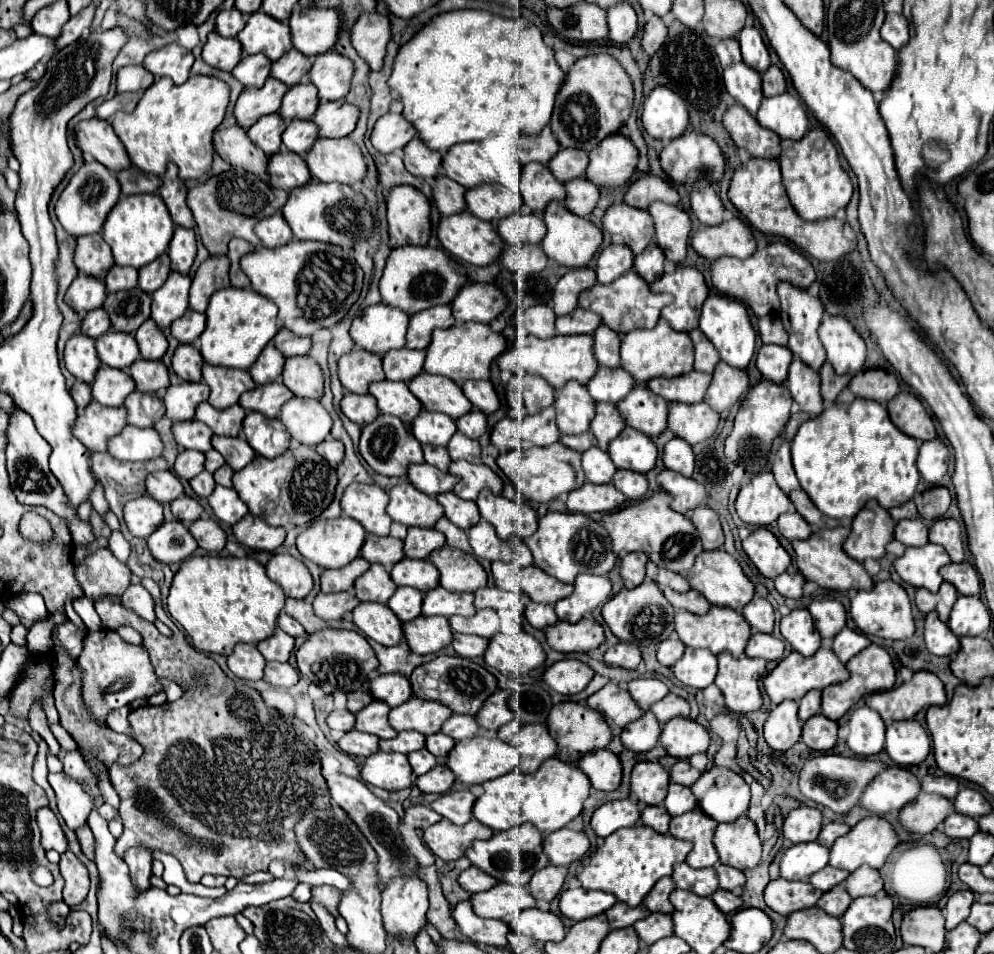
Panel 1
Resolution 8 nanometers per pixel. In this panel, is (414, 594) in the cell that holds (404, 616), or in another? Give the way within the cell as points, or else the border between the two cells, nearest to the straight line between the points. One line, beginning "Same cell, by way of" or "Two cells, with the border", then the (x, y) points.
Same cell, by way of (411, 615)

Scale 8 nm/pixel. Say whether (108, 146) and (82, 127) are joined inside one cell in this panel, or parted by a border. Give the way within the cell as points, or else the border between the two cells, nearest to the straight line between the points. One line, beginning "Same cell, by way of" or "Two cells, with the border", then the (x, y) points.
Same cell, by way of (97, 131)

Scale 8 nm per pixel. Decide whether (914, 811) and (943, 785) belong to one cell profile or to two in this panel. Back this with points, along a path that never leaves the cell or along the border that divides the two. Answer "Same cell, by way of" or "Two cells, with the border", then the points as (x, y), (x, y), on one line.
Two cells, with the border (921, 791), (928, 792), (931, 794), (938, 794), (939, 796), (944, 796), (945, 798), (948, 798), (952, 803)

